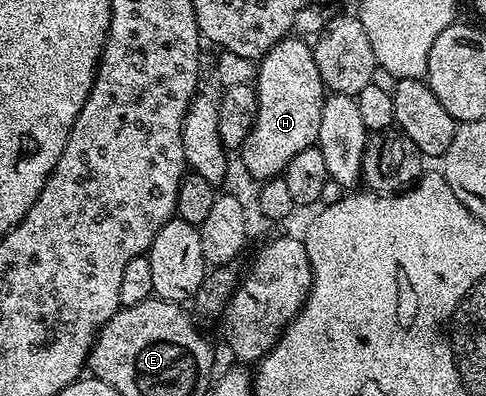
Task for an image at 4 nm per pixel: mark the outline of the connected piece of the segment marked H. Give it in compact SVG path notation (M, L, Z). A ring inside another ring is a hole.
M294 38L277 42L262 56L257 64L253 85L257 94L256 120L248 136L243 140L241 154L244 170L255 179L255 182L262 182L282 177L289 162L293 162L294 156L301 154L301 150L316 147L325 87L317 70L317 62L314 61L312 45Z

